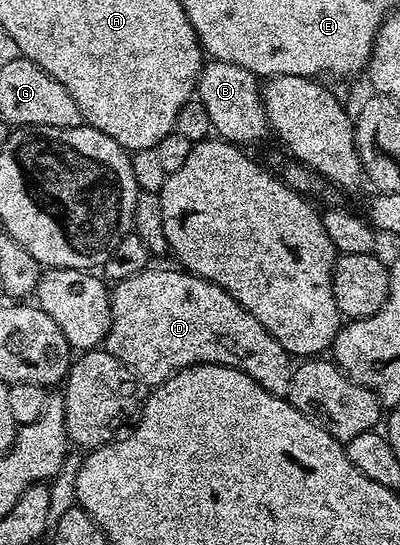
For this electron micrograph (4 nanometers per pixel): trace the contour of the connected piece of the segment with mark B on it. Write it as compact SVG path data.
M214 59L205 63L200 71L200 79L196 82L195 95L202 102L202 106L206 106L213 133L219 139L237 146L248 146L244 144L256 144L264 135L269 135L268 119L260 97L261 87L261 81L255 74L250 70L242 70L242 66Z

